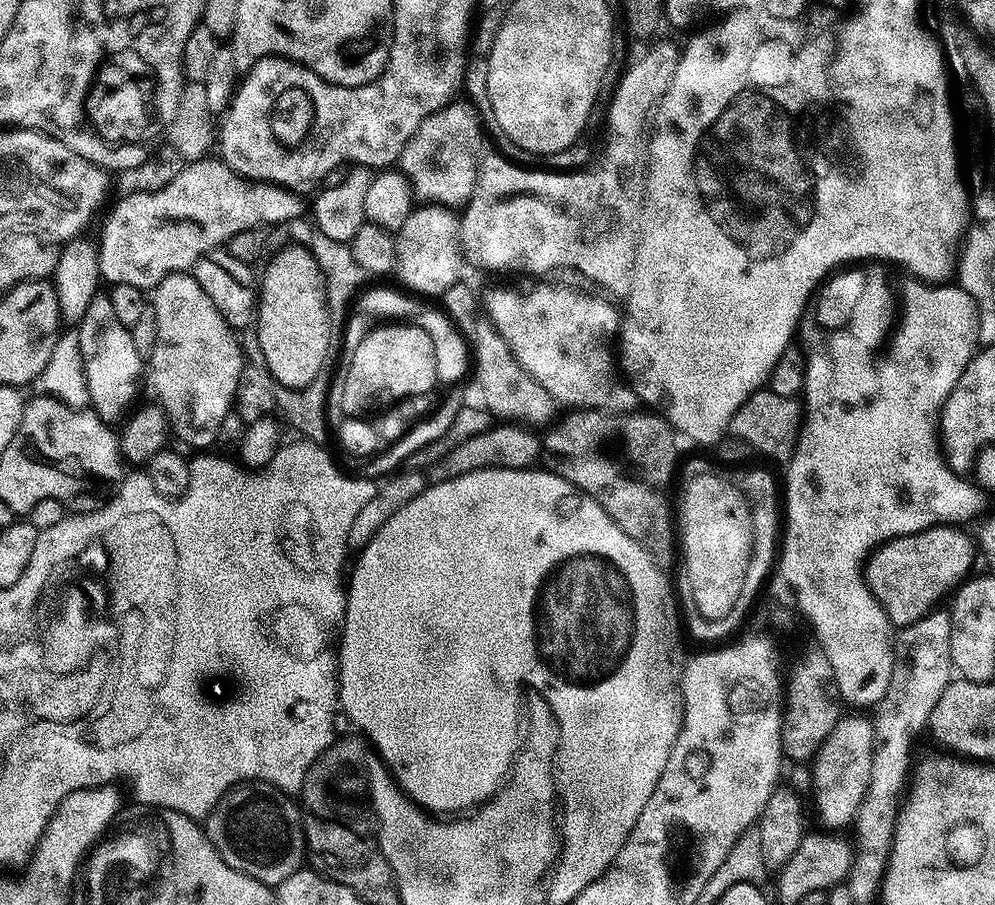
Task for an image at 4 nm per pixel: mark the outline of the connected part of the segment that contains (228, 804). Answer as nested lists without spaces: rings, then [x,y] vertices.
[[[237,784],[214,806],[206,821],[206,831],[208,841],[234,870],[269,886],[290,878],[305,863],[304,813],[289,793],[281,792],[273,784]]]

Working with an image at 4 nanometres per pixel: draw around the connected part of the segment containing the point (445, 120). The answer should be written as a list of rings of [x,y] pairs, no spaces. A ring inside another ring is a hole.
[[[460,103],[447,104],[442,110],[430,114],[430,118],[418,126],[402,150],[398,168],[412,184],[417,201],[441,206],[463,206],[472,196],[482,155],[480,143],[484,136],[480,133],[482,121],[479,112],[471,103]]]

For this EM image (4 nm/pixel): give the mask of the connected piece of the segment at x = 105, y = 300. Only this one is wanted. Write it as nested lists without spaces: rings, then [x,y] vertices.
[[[97,294],[86,306],[86,314],[78,325],[78,335],[91,409],[105,423],[114,424],[118,417],[117,422],[127,413],[126,408],[136,394],[143,357],[137,354],[131,331],[118,322],[114,305],[106,294]]]

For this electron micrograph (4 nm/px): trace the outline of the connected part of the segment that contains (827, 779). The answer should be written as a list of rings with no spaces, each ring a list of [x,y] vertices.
[[[864,714],[852,715],[856,716],[841,715],[834,730],[830,730],[830,734],[810,761],[816,816],[828,830],[844,830],[840,828],[846,827],[847,824],[849,827],[855,821],[870,782],[870,762],[874,747],[872,721]]]

